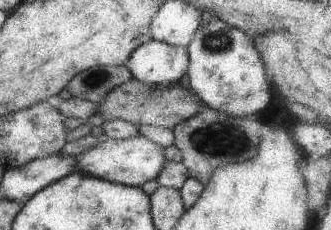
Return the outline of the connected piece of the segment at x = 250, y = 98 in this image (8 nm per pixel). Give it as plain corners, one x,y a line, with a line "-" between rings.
213,17
209,23
199,26
186,48
189,60
187,71
189,87
199,96
205,106
232,116
252,116
269,105
271,85
267,79
265,66
261,61
260,53
257,53
254,39
242,29
231,27
222,19

